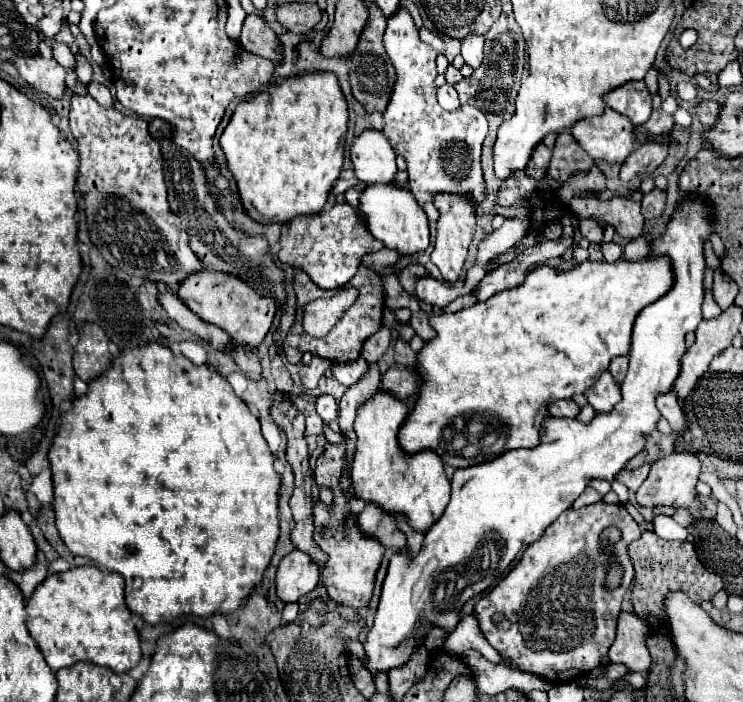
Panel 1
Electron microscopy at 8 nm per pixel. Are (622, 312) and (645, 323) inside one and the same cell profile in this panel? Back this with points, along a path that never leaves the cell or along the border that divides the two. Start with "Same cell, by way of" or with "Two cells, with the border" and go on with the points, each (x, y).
Two cells, with the border (629, 354), (633, 325), (637, 315), (647, 305), (654, 303), (657, 299), (663, 297), (665, 293), (668, 293), (668, 291)

